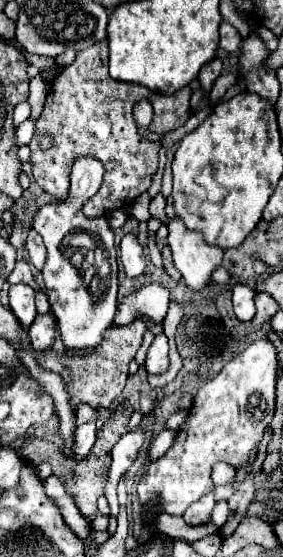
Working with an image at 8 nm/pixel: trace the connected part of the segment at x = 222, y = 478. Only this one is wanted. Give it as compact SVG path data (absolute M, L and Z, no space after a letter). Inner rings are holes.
M217 462L217 464L213 466L211 478L213 478L215 484L227 484L227 482L233 480L233 476L235 476L235 470L233 470L229 464L225 464L225 462Z

